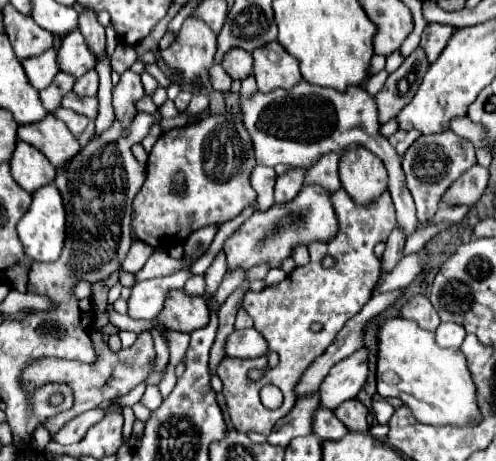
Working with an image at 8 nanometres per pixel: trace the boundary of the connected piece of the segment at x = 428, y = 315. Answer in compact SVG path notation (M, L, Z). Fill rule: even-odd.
M414 296L408 302L404 302L402 316L408 318L408 320L414 320L420 328L426 328L426 330L432 330L432 332L440 324L440 318L438 318L436 310L432 308L432 304L426 296Z

